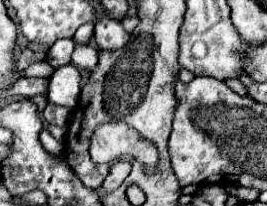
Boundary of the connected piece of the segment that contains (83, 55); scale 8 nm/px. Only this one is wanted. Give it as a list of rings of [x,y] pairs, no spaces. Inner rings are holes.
[[[78,44],[78,46],[74,48],[72,62],[74,62],[78,68],[92,70],[92,68],[98,64],[98,50],[92,48],[92,46],[86,46],[86,44]]]

